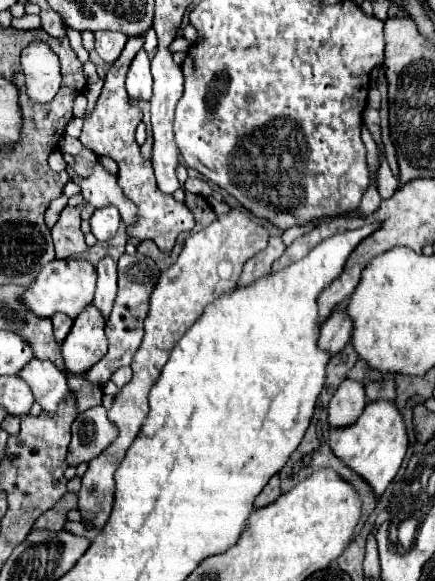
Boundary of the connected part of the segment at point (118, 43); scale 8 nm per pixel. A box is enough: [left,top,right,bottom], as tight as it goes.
[95,31,127,63]

